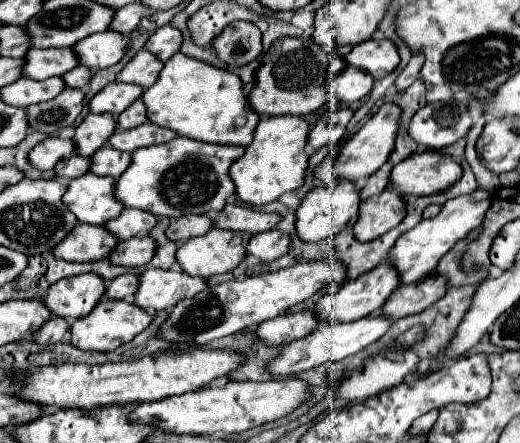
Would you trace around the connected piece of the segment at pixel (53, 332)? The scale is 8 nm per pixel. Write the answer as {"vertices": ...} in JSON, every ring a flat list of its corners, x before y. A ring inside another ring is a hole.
{"vertices":[[50,317,50,321,46,321,46,325,38,329,38,333,34,333,34,343,52,345,62,341,66,333,68,333,68,321,64,321,62,317]]}

